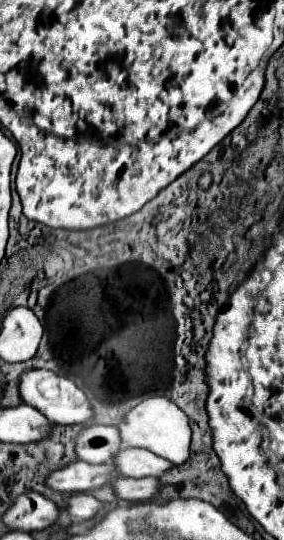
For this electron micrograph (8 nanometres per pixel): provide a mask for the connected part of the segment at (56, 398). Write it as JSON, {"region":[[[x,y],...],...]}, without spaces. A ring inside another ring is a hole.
{"region":[[[45,368],[27,370],[27,372],[21,374],[21,378],[19,378],[19,396],[21,396],[23,404],[33,406],[43,416],[47,416],[47,420],[51,420],[53,424],[85,424],[93,416],[89,400],[83,394],[83,390],[77,388],[75,382],[67,380],[65,376],[59,376],[51,370],[45,370]]]}

